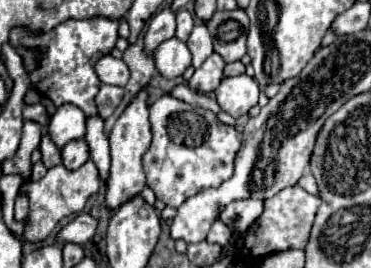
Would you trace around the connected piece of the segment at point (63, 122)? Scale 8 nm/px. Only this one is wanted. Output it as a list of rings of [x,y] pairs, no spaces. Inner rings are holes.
[[[60,105],[48,125],[52,141],[62,149],[72,139],[82,139],[86,133],[86,115],[76,105]]]

